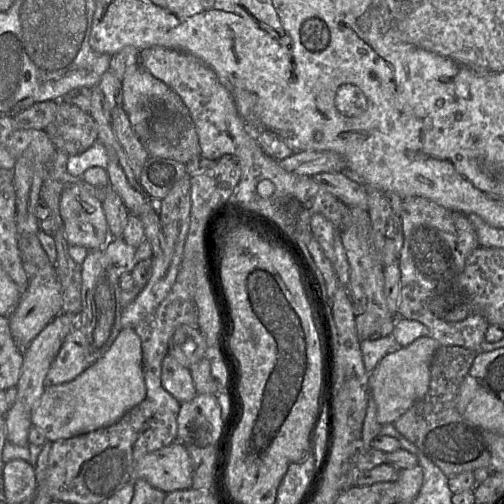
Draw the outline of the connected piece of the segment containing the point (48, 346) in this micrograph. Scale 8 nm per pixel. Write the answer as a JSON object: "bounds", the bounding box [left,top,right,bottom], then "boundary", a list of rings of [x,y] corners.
{"bounds":[5,312,78,446],"boundary":[[[61,312],[25,348],[24,362],[16,385],[17,397],[5,415],[6,439],[8,442],[17,446],[28,446],[32,412],[44,392],[46,375],[65,338],[75,326],[78,326],[78,315]]]}

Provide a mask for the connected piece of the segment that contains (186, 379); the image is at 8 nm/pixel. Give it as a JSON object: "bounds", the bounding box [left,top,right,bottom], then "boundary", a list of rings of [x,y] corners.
{"bounds":[161,354,198,404],"boundary":[[[170,354],[162,361],[161,381],[167,392],[181,404],[191,401],[198,394],[190,370]]]}

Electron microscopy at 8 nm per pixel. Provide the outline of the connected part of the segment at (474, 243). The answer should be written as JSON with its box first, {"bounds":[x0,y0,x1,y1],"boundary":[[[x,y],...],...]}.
{"bounds":[397,196,488,353],"boundary":[[[420,196],[402,197],[400,219],[403,245],[397,260],[401,272],[401,288],[397,315],[418,321],[431,332],[440,346],[461,346],[477,353],[485,341],[488,321],[480,314],[472,314],[462,321],[440,319],[428,309],[428,299],[449,289],[463,271],[468,256],[480,246],[476,231],[467,215],[447,209]]]}

